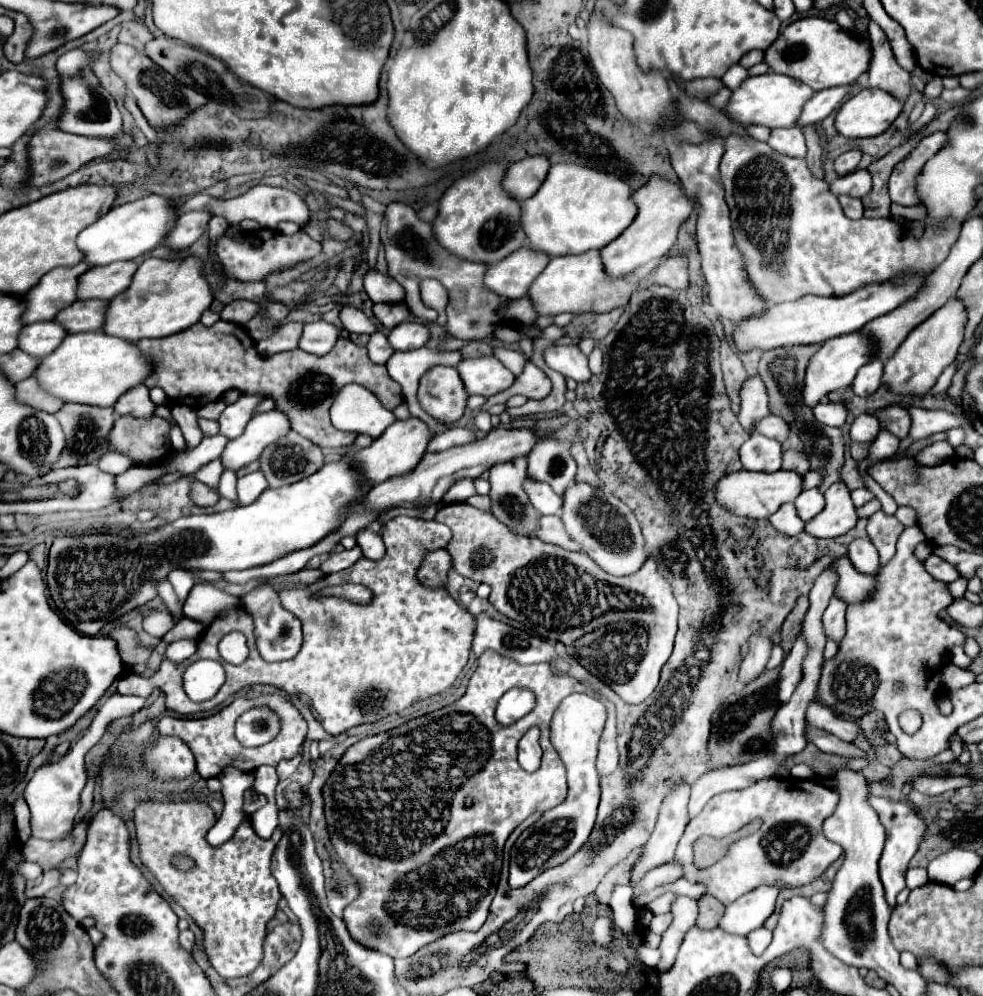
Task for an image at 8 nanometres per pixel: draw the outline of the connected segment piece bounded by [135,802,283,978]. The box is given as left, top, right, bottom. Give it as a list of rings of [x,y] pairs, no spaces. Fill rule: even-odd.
[[[167,802],[167,804],[139,804],[135,808],[135,828],[137,828],[137,842],[139,842],[139,856],[143,866],[147,866],[155,880],[163,886],[163,890],[185,909],[185,912],[194,920],[204,934],[203,947],[211,962],[223,978],[239,978],[253,972],[261,958],[263,958],[263,940],[265,940],[265,926],[275,916],[277,904],[281,900],[281,892],[277,881],[271,876],[269,860],[271,852],[275,849],[283,830],[277,827],[271,838],[261,840],[251,826],[251,820],[245,818],[233,838],[219,846],[217,850],[207,844],[205,832],[215,824],[215,812],[205,802]],[[173,856],[187,856],[195,862],[191,872],[177,870],[171,860]]]

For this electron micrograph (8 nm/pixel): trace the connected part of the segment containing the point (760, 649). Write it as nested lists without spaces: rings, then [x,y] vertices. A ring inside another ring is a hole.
[[[753,634],[749,638],[749,652],[747,652],[747,656],[741,664],[741,672],[739,672],[741,684],[755,680],[765,670],[765,664],[771,656],[771,650],[773,650],[773,642],[769,638],[763,638],[761,634]]]

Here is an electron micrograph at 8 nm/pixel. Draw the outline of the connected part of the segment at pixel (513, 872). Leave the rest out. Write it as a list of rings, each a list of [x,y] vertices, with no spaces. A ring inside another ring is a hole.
[[[571,694],[557,708],[551,720],[551,742],[567,768],[569,794],[563,804],[547,810],[533,826],[529,826],[511,848],[509,886],[521,888],[537,878],[547,868],[553,868],[571,858],[589,838],[599,804],[599,776],[595,770],[597,744],[607,720],[605,704],[589,694]]]

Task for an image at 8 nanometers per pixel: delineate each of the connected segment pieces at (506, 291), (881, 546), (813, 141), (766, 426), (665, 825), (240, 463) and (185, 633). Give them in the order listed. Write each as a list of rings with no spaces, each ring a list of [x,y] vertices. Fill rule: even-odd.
[[[527,246],[515,250],[513,254],[509,254],[505,260],[497,262],[497,264],[491,264],[489,270],[487,270],[487,276],[485,276],[485,286],[499,294],[499,296],[505,296],[505,298],[523,298],[531,286],[531,282],[545,270],[547,262],[551,258],[547,258],[547,254],[535,254],[533,250],[527,250]]]
[[[883,510],[875,512],[869,518],[867,534],[869,534],[871,542],[875,544],[875,548],[879,550],[881,566],[887,564],[895,556],[895,542],[901,532],[903,532],[903,524],[895,516],[883,514]]]
[[[811,126],[803,128],[803,134],[805,134],[805,140],[807,140],[807,156],[805,156],[805,162],[811,170],[811,174],[819,180],[823,180],[823,170],[821,170],[821,146],[819,146],[819,140],[815,138],[815,130],[811,130]]]
[[[769,414],[767,418],[755,422],[755,432],[763,434],[767,438],[773,438],[777,442],[783,442],[789,436],[789,424],[783,418],[777,418],[777,416]]]
[[[679,782],[679,786],[673,786],[669,790],[667,800],[663,800],[663,806],[659,810],[657,826],[645,844],[643,856],[635,864],[631,872],[631,882],[639,880],[647,870],[653,866],[659,866],[663,862],[669,862],[675,856],[675,848],[679,844],[679,838],[685,832],[685,826],[689,822],[689,794],[691,786],[687,782]]]
[[[281,410],[259,412],[245,428],[245,432],[231,440],[221,454],[225,468],[239,470],[255,462],[261,452],[271,444],[291,432],[291,420]]]
[[[181,618],[181,620],[163,636],[163,642],[171,644],[171,642],[181,640],[181,638],[199,638],[203,630],[205,630],[203,622],[195,622],[195,620],[191,620],[191,618]]]

